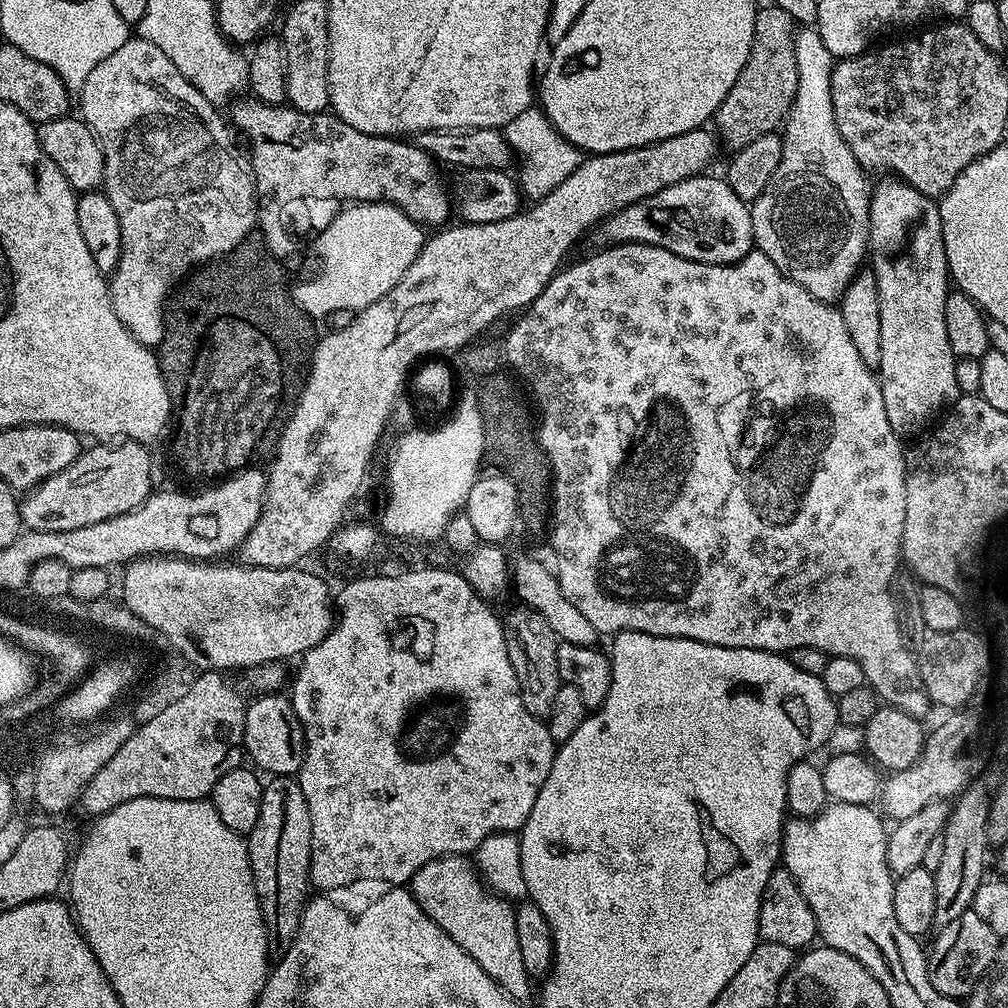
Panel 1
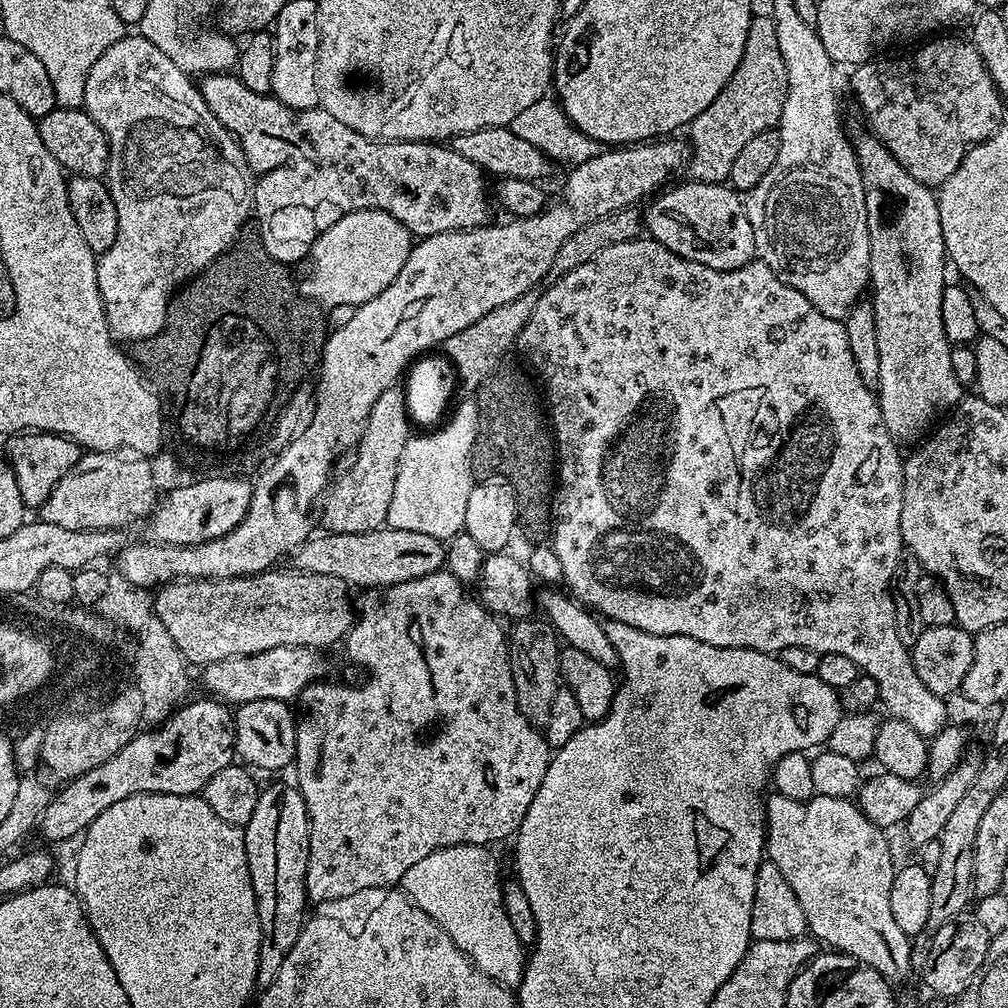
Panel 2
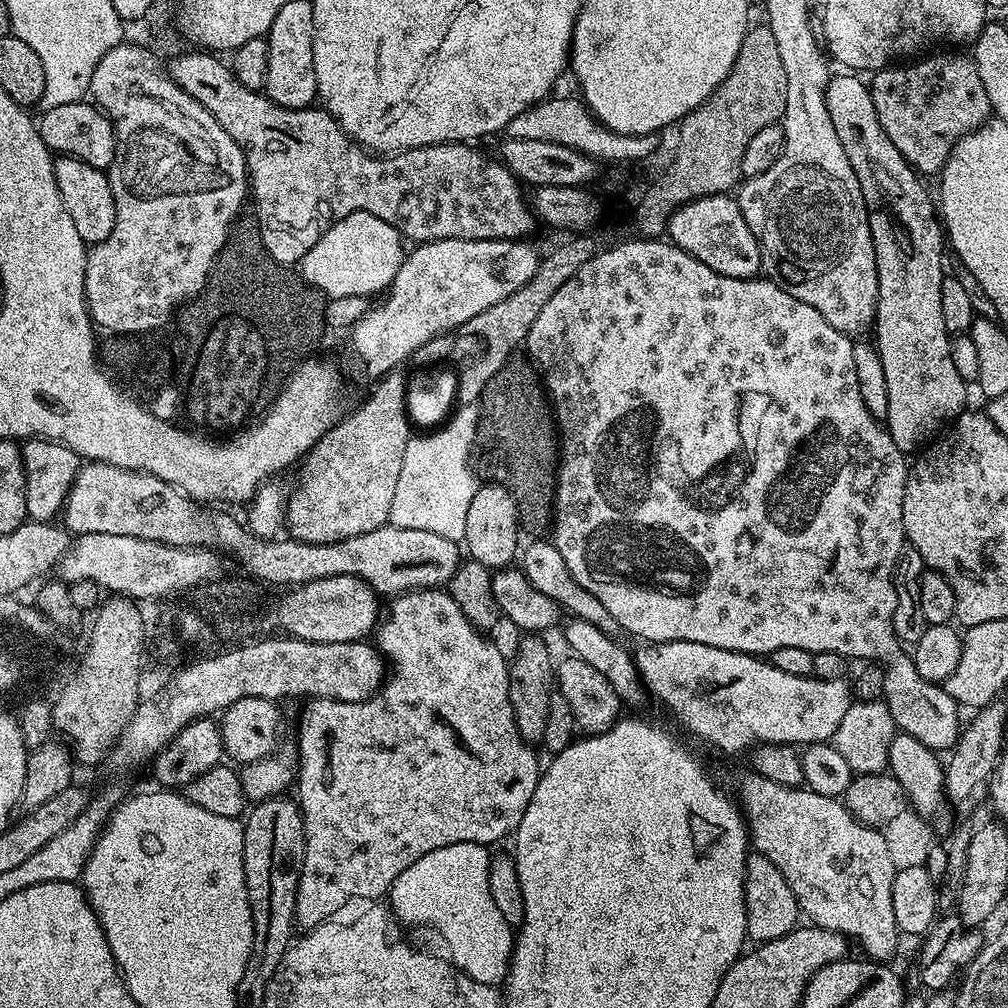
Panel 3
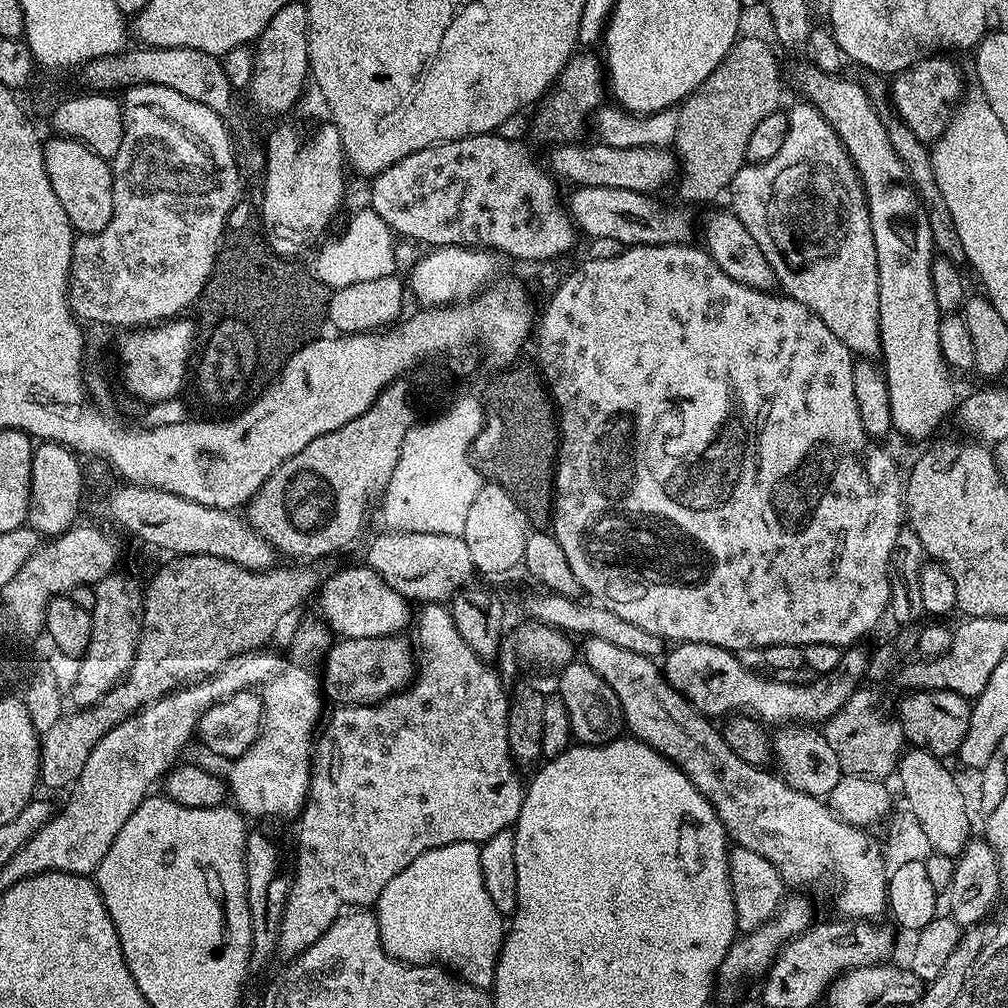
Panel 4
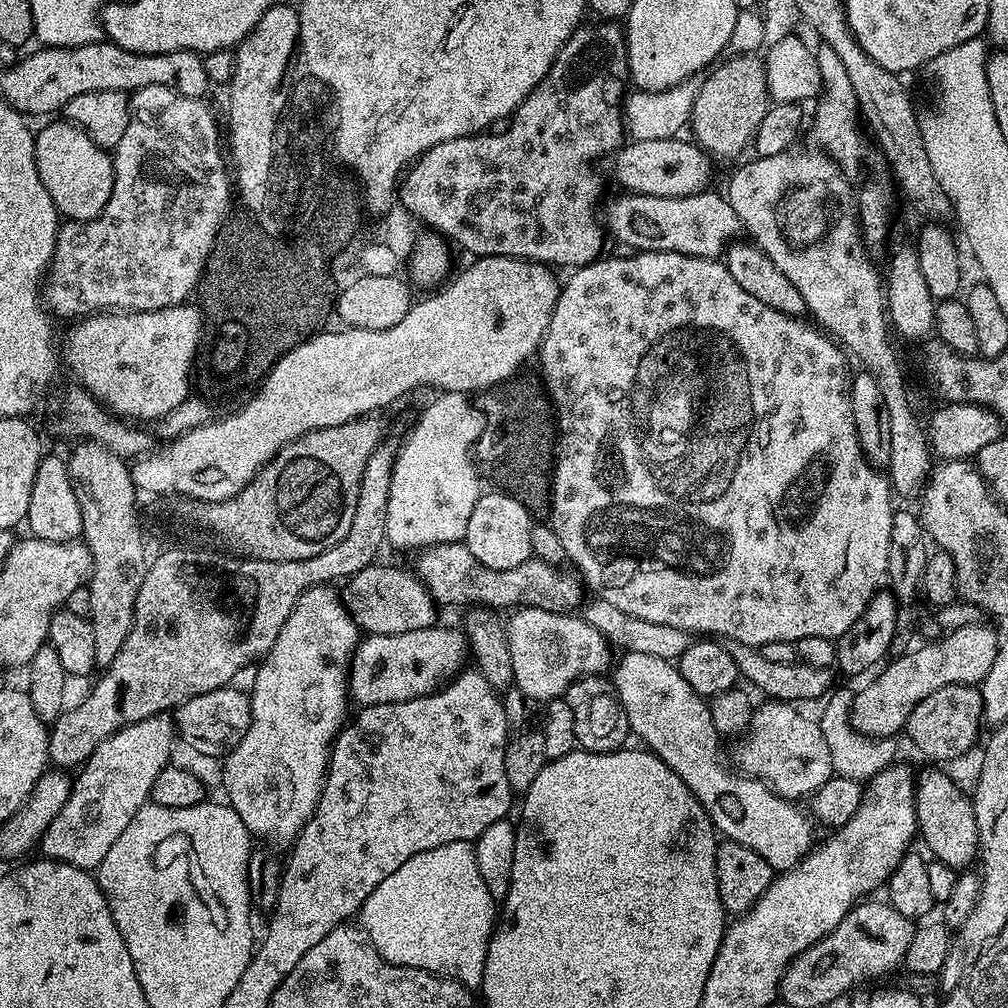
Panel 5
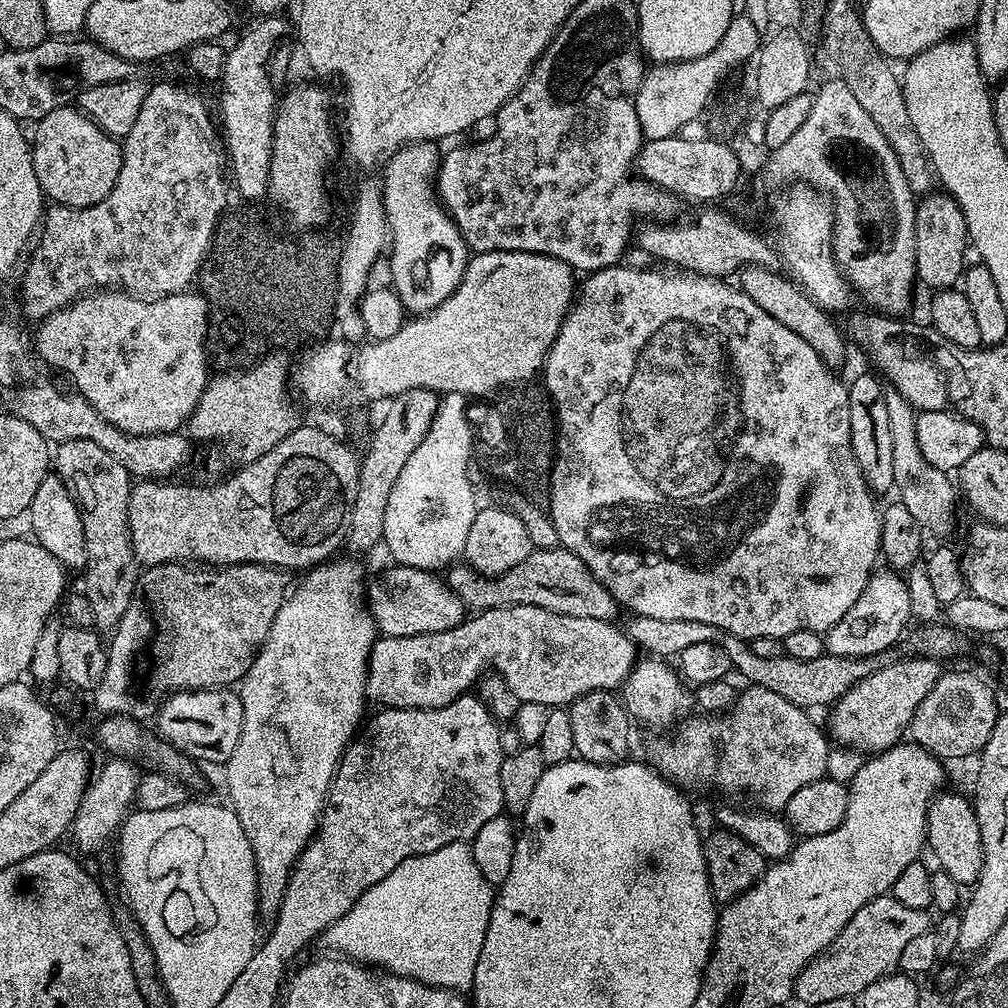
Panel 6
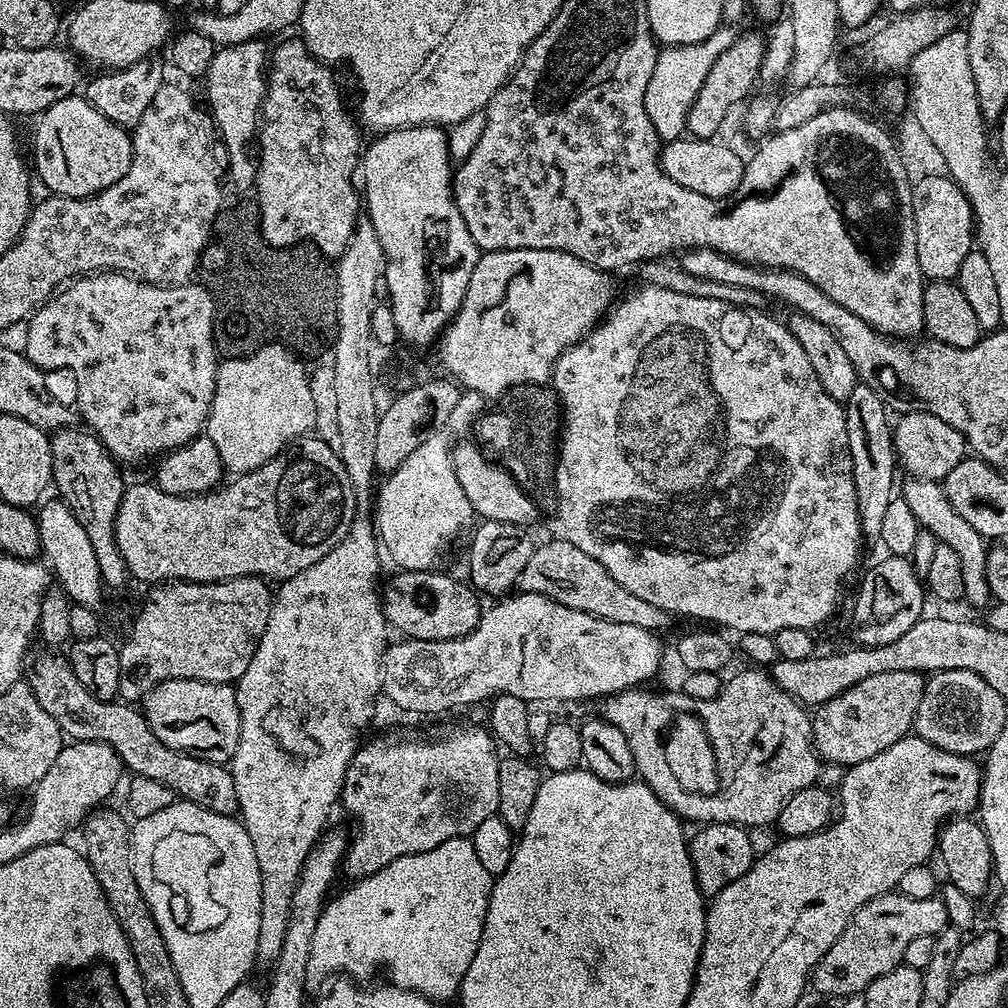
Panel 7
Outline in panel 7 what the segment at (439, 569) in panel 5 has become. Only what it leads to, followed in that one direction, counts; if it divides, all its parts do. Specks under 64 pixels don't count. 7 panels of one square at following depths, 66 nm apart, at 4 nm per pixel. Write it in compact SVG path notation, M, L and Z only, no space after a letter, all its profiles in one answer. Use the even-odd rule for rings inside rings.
M563 538L546 542L542 546L537 545L533 549L517 587L523 592L550 597L568 609L588 613L600 620L618 622L620 625L641 626L648 631L661 632L674 622L668 612L635 597L618 585L600 562L594 561L594 558Z

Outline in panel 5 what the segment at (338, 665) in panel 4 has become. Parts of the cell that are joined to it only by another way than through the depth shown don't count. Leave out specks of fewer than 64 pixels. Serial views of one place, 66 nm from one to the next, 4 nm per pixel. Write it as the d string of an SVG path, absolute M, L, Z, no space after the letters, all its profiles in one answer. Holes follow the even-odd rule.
M433 626L422 630L410 630L406 634L365 635L352 653L348 665L348 694L357 705L397 704L414 700L419 696L431 696L445 682L453 679L465 667L464 659L470 656L470 645L461 629Z

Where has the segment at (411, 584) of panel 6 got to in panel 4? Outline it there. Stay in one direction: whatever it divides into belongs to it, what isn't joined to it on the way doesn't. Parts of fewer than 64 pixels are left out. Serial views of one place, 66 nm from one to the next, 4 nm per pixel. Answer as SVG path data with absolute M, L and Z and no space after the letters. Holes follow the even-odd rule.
M367 566L344 568L333 576L331 573L320 586L319 600L323 623L333 633L336 631L337 637L346 640L394 636L403 633L403 628L407 624L409 627L414 620L414 612L408 609L410 600L391 588L379 573Z

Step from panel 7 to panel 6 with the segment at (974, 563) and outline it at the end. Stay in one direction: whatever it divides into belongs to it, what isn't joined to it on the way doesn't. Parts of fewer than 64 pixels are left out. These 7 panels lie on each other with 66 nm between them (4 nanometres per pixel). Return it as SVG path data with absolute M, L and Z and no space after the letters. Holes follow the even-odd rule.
M892 385L884 390L886 398L886 414L889 415L890 438L893 439L894 484L899 503L906 506L920 528L938 538L950 537L956 528L955 485L951 477L934 466L930 466L922 457L921 448L917 444L917 413L911 404L902 398L902 394Z

